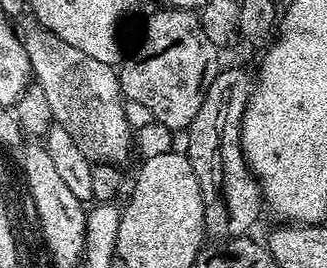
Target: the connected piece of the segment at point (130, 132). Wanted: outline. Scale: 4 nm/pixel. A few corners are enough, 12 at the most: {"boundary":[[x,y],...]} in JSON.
{"boundary":[[36,19],[19,36],[54,122],[89,161],[135,149],[118,70]]}

